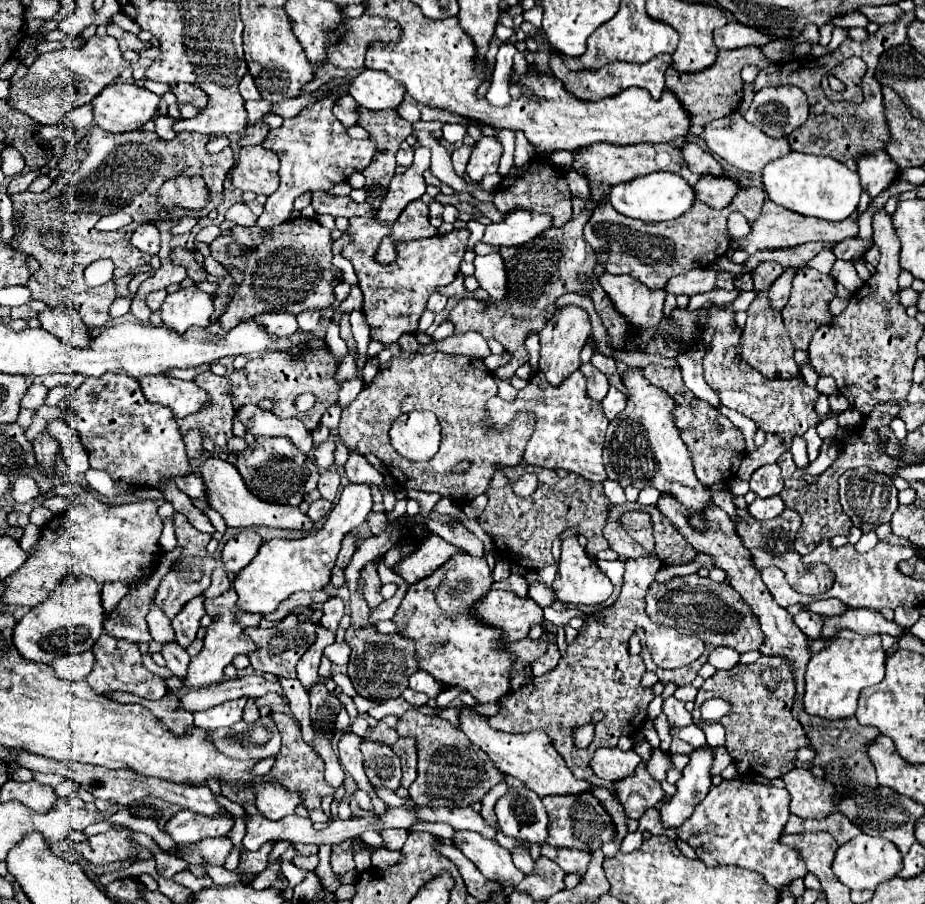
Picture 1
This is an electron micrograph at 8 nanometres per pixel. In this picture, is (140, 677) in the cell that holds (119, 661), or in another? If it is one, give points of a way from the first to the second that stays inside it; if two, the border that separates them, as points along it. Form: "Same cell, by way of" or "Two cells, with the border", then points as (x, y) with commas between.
Same cell, by way of (135, 677)

